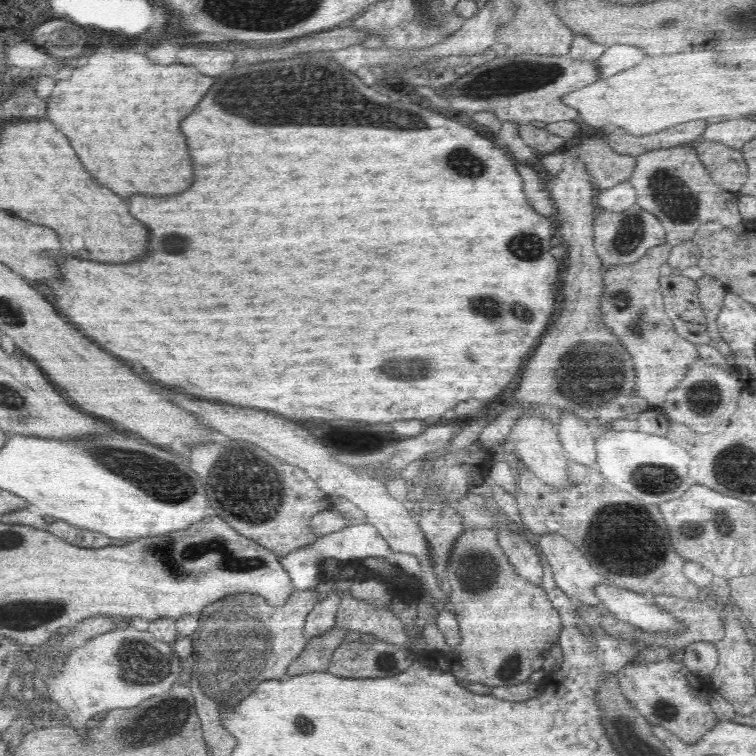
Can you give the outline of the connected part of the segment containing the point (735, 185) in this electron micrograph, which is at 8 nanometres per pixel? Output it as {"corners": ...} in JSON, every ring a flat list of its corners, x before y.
{"corners":[[703,135,686,143,699,153,713,181,729,193,738,193,746,182,747,165,742,152,725,144,706,140]]}

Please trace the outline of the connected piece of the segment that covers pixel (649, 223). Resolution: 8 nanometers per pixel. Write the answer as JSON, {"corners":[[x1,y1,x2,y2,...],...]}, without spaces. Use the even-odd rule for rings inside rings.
{"corners":[[638,204,624,212,599,209,593,220,593,243,604,267,632,264,640,260,649,248,666,243,666,231,659,218]]}

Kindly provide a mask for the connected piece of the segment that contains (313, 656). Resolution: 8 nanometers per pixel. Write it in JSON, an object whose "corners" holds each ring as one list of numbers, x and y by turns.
{"corners":[[335,624,320,638,314,638,314,640,307,642,305,649,290,663,285,677,326,671,331,656,337,646,344,643,344,637,348,633,349,631,346,628,339,628]]}

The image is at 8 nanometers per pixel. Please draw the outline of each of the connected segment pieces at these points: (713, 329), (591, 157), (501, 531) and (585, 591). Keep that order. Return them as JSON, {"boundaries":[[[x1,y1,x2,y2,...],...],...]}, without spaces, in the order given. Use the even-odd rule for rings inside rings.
{"boundaries":[[[706,274,696,282,699,286,700,304,707,320,707,335,711,338,716,350,722,353,722,356,727,362,730,362,732,367,736,367,734,364,736,356,734,356,728,343,720,336,716,322,717,314,722,310,723,298,727,289,720,281]],[[577,139,574,151,596,176,591,179,596,191,628,181,636,170,637,158,617,154,606,140]],[[500,524,496,530,501,549,523,580,541,586,544,571,539,556,522,535,508,529,506,525]],[[554,533,535,536,535,540,541,549,542,555,547,558,547,562,550,563,550,567,552,567,553,578,556,585,560,587,568,597,572,598,580,609,589,613,590,610,602,603,594,593,594,587,608,585,609,580,606,580,602,574,595,573,583,552,574,543,562,535]]]}

